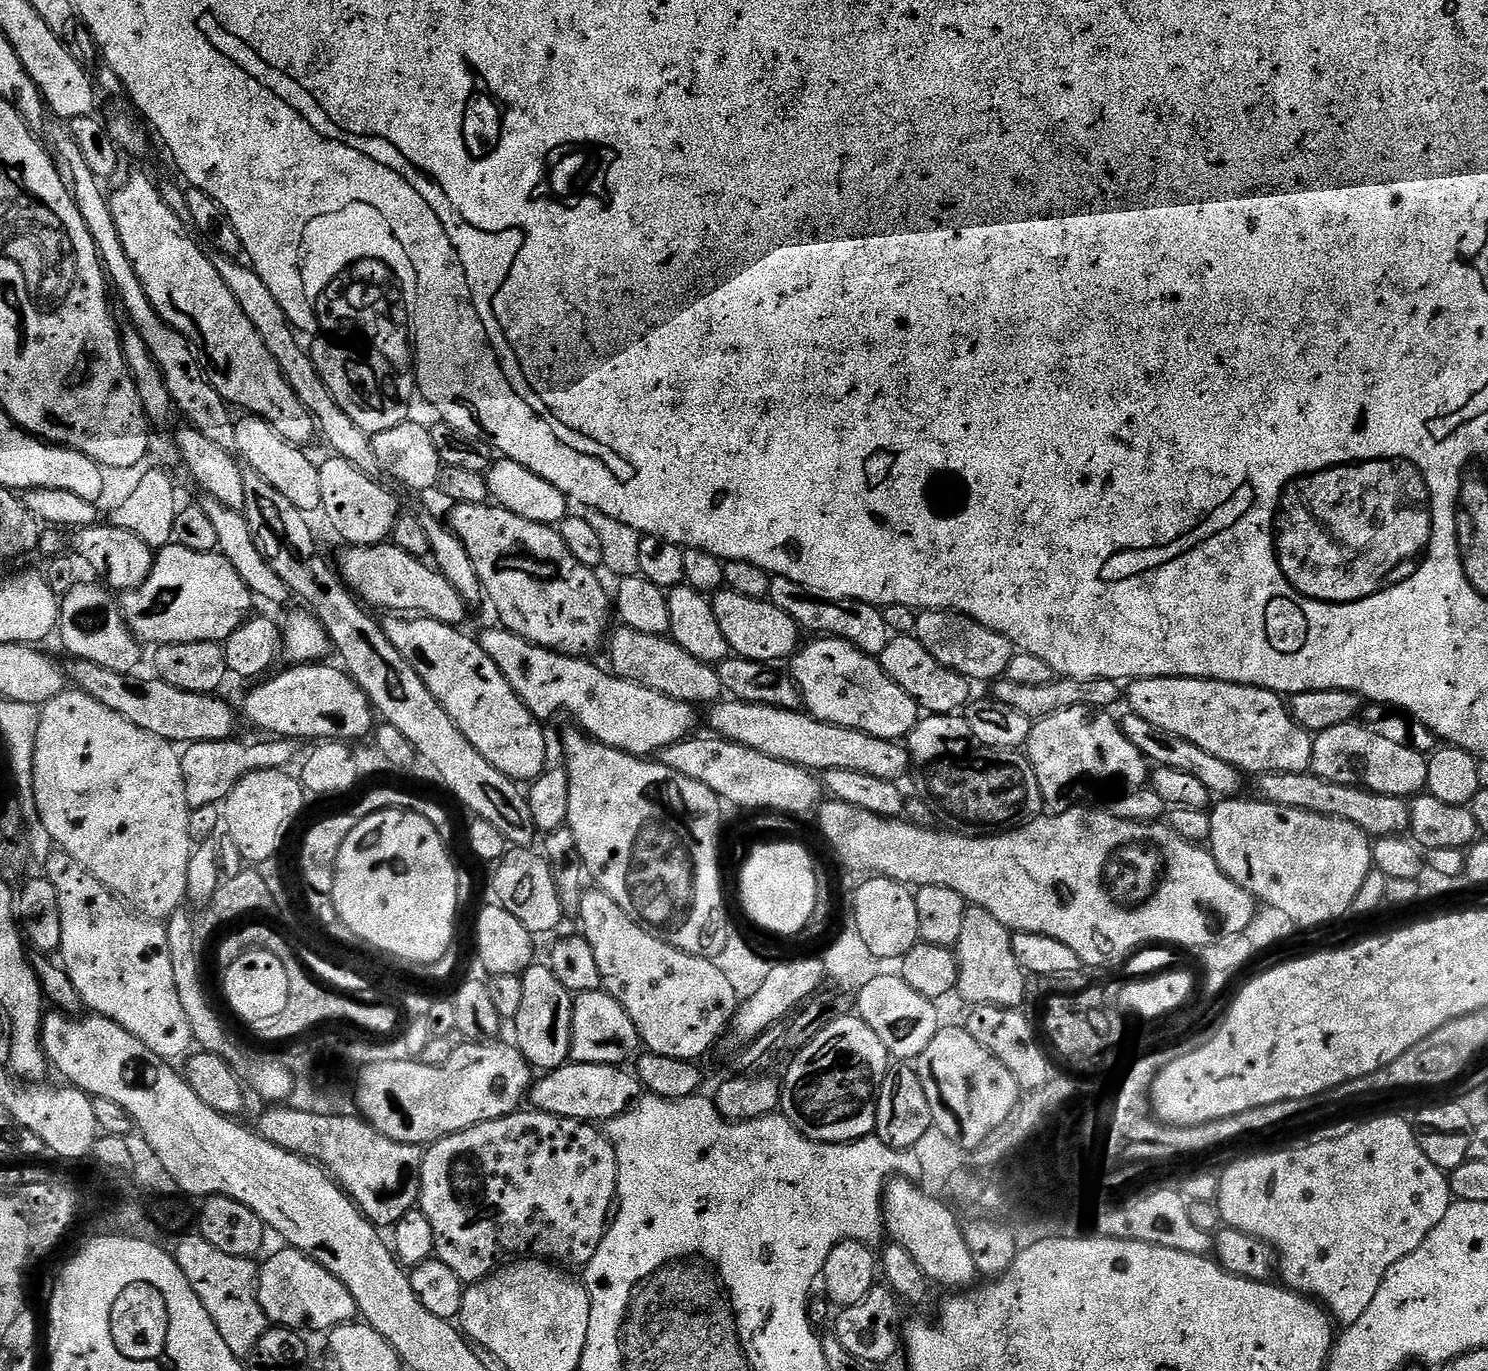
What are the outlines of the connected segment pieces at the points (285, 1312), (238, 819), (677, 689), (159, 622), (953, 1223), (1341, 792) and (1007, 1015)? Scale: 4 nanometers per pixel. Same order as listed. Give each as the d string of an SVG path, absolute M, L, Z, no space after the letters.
M284 1246L281 1249L258 1268L256 1300L269 1322L282 1328L313 1328L316 1332L327 1334L339 1324L351 1324L357 1319L354 1294L350 1294L350 1290L346 1290L346 1286L342 1286L342 1282L338 1282L330 1270L297 1248Z
M271 768L246 774L246 778L242 778L228 799L223 801L222 820L227 835L234 838L234 846L238 846L242 858L249 865L257 866L266 859L281 855L280 847L304 808L304 786L290 773L288 770Z
M623 626L617 629L617 632L615 629L611 633L606 653L612 659L611 671L623 680L641 684L650 690L658 690L670 698L693 706L715 705L725 695L719 671L711 664L698 662L694 654L686 654L686 650L682 650L682 646L678 646L675 640L668 636L642 634Z
M173 542L155 553L150 578L146 578L142 586L123 593L119 606L128 629L136 635L136 639L145 645L159 646L211 640L227 642L244 625L244 621L253 615L252 603L252 591L246 582L242 582L242 578L238 578L238 570L234 570L234 566L230 566L230 562L226 562L219 551L186 550L186 546Z
M893 1178L884 1189L884 1231L891 1243L910 1254L933 1285L952 1288L948 1290L964 1290L977 1283L978 1273L970 1246L966 1246L962 1220L943 1202L941 1197L924 1193L915 1179Z
M1265 772L1256 784L1259 799L1268 804L1290 806L1294 810L1310 810L1314 814L1342 818L1354 826L1358 826L1370 838L1381 836L1398 836L1409 831L1410 804L1403 796L1387 796L1367 792L1362 787L1351 788L1348 784L1326 782L1326 778L1317 776L1315 772L1299 772L1298 774L1278 774Z
M982 1004L971 1009L966 1031L974 1042L978 1042L991 1056L996 1056L1018 1082L1021 1090L1036 1090L1050 1079L1048 1056L1036 1041L1036 1032L1028 1016L1020 1008L999 1008L993 1004Z

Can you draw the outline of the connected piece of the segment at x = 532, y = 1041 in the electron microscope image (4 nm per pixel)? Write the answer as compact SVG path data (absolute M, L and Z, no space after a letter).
M533 962L526 971L519 977L522 982L522 1002L521 1006L518 1007L518 1012L514 1019L514 1025L516 1025L516 1037L514 1037L514 1043L520 1052L528 1060L528 1063L532 1065L533 1069L536 1070L551 1070L553 1068L561 1068L566 1063L569 1063L572 1054L572 1006L574 1003L573 993L566 990L566 986L562 986L562 982L558 982L558 978L554 978L551 968L548 967L547 963L544 962Z

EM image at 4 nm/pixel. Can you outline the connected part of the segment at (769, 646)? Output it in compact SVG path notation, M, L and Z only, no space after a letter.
M721 590L711 597L711 601L714 618L718 618L718 627L729 649L744 660L763 664L784 662L795 656L801 647L801 628L794 622L794 618L790 618L790 614L782 614L782 610L778 610L778 606L774 606L767 598L746 598L737 592Z

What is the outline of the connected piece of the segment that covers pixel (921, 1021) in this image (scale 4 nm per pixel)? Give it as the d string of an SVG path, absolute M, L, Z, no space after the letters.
M899 974L876 976L873 980L866 981L861 986L860 993L855 993L854 1008L866 1026L870 1026L870 1030L882 1038L882 1046L886 1046L889 1057L900 1062L919 1060L922 1050L934 1042L942 1027L940 1016L936 1013L937 1005L918 994L918 990L906 986Z

